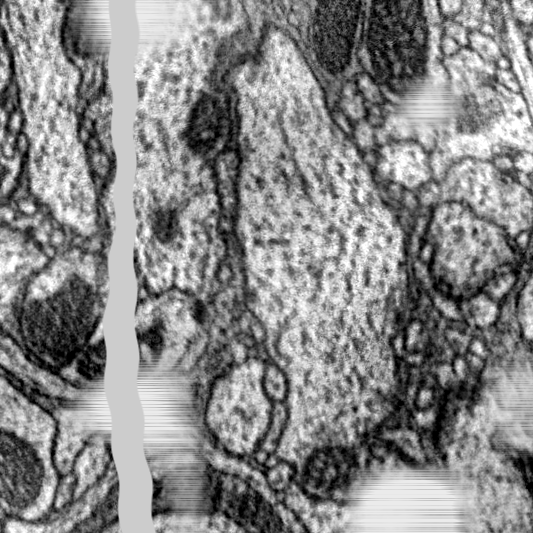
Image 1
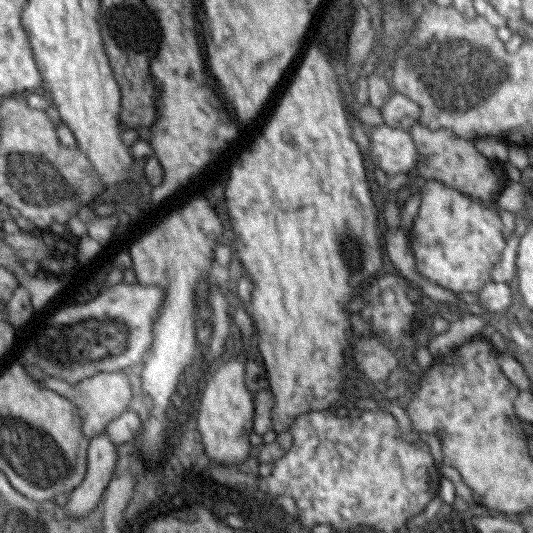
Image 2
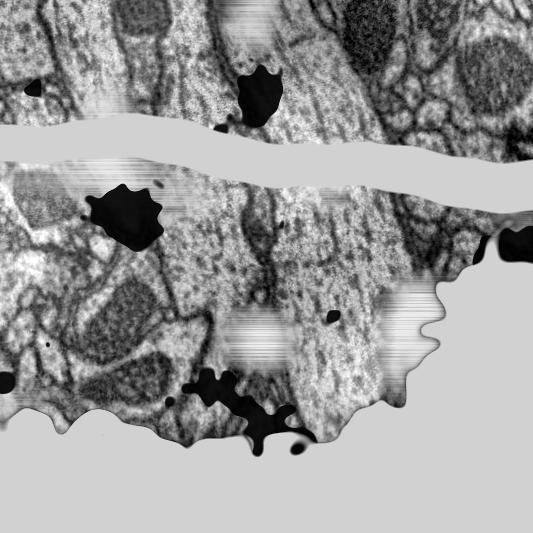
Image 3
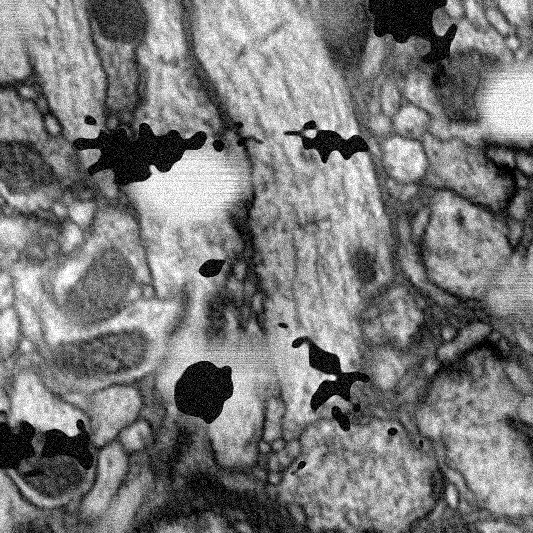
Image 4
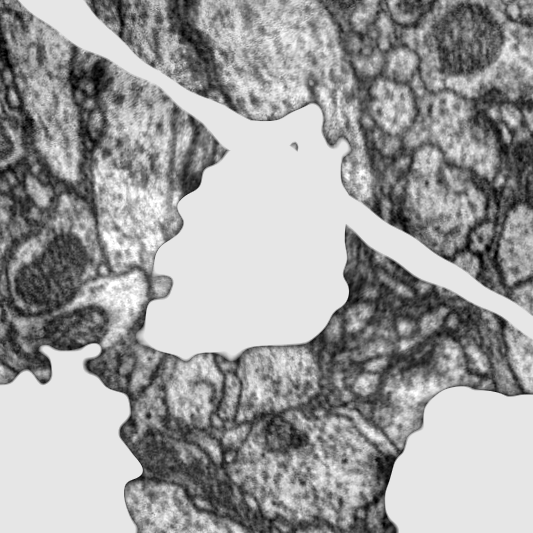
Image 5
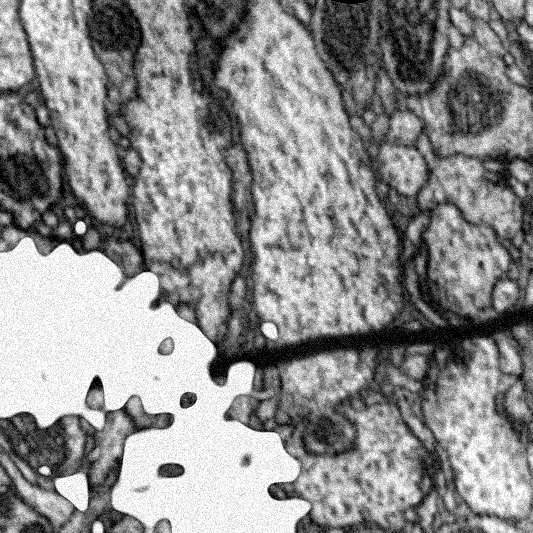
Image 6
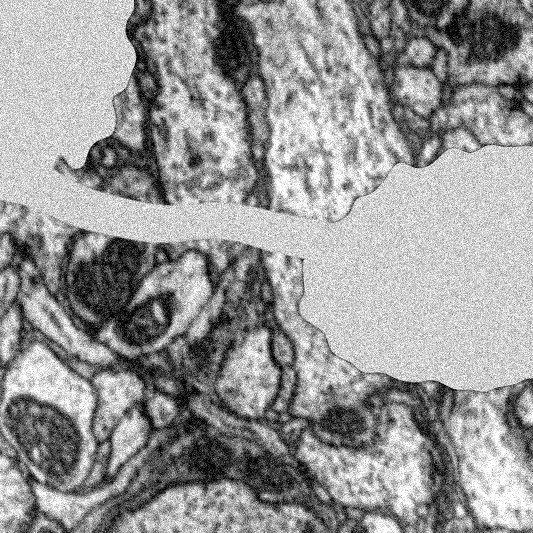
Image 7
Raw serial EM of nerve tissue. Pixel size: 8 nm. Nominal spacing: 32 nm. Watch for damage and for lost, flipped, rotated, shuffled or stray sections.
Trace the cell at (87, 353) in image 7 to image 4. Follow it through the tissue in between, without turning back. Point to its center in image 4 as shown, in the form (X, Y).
(31, 323)

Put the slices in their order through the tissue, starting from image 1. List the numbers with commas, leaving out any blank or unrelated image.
1, 7, 6, 5, 3, 4, 2

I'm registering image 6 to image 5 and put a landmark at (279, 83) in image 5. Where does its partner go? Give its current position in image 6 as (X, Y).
(294, 144)

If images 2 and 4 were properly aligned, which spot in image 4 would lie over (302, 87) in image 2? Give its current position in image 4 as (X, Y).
(319, 102)

